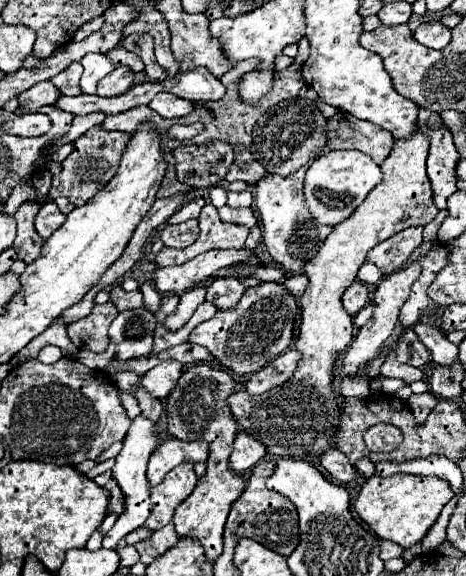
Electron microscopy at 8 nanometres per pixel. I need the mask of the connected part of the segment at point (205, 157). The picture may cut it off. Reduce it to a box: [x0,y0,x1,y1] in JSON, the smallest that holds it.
[174,143,234,189]

